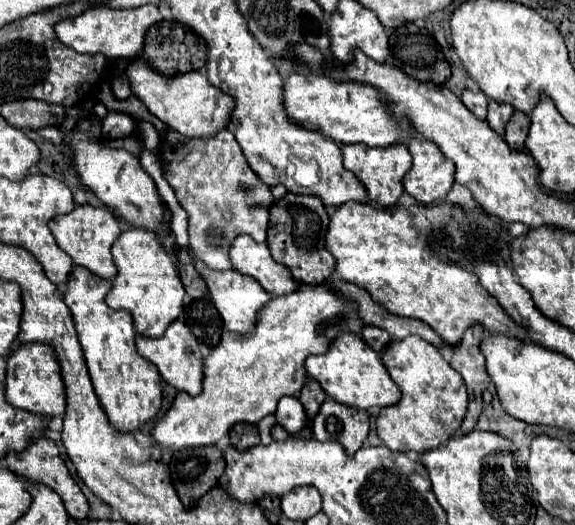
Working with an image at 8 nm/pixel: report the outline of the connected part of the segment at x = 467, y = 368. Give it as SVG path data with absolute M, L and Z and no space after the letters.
M481 326L469 328L463 336L463 342L455 348L453 358L451 358L451 366L463 376L467 384L467 392L469 392L469 410L461 424L459 434L469 434L475 428L479 414L483 412L481 394L491 384L491 378L485 370L485 358L479 348L483 340L483 332L485 330Z

